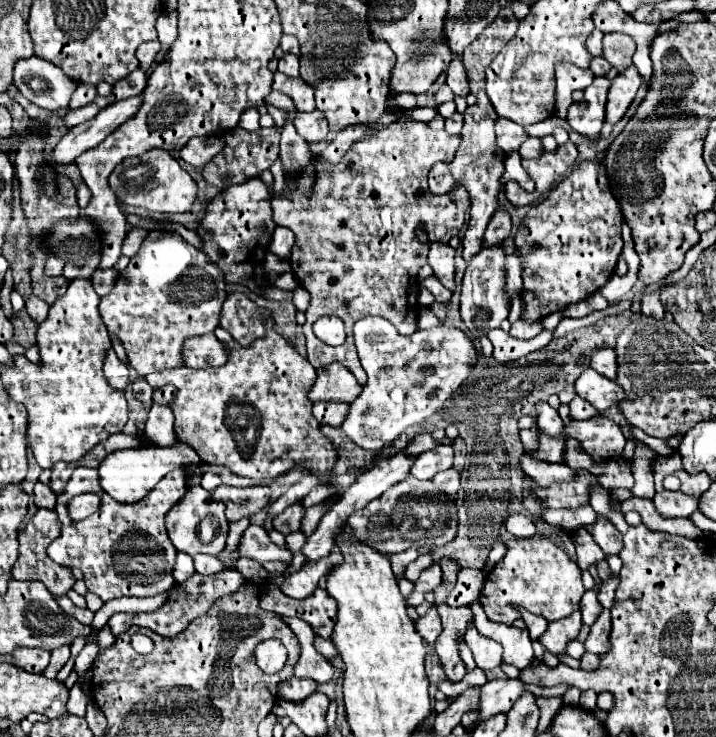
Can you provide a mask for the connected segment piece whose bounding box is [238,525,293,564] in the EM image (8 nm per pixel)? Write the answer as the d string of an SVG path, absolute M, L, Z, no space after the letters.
M250 525L242 533L238 553L240 553L240 557L248 557L261 564L266 561L282 561L291 564L293 558L291 551L276 547L270 541L264 527L258 527L258 525Z

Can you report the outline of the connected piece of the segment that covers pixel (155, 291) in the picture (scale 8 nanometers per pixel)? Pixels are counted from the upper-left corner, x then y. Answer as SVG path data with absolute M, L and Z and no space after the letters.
M140 253L130 259L130 265L118 273L114 289L100 299L100 315L110 335L118 337L120 343L126 349L130 367L134 367L142 377L154 371L166 371L184 367L182 365L182 343L188 337L212 333L220 323L220 309L226 299L226 283L224 273L214 263L204 261L202 265L190 265L184 271L184 277L160 277L156 283L152 283L152 277L140 277Z

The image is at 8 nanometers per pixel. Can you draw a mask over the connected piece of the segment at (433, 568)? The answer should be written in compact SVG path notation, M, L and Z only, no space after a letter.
M432 563L420 573L420 579L414 583L414 591L408 599L408 605L420 605L428 591L434 591L442 581L442 569L438 563Z

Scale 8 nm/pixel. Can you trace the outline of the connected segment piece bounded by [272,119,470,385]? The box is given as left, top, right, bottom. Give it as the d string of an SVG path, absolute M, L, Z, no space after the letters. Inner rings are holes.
M398 119L390 123L386 129L376 131L374 135L364 135L356 141L344 159L338 165L324 165L314 155L312 163L302 171L298 189L284 189L282 197L272 197L274 223L290 227L296 233L296 243L290 255L292 273L298 281L310 291L312 301L306 309L306 347L308 361L320 369L330 363L342 363L348 367L358 383L366 383L366 371L358 363L358 353L352 339L352 327L358 319L366 315L380 315L388 319L400 335L412 335L418 327L418 269L428 263L428 245L418 243L414 229L418 223L424 223L430 241L448 243L458 231L464 227L466 211L470 205L458 205L450 193L448 205L438 205L438 197L428 191L428 171L436 161L444 161L444 157L454 157L454 151L460 145L460 137L446 133L444 129L430 129L428 123L418 123L412 119ZM322 315L336 315L346 323L346 343L340 347L322 345L320 339L312 333L312 323Z

